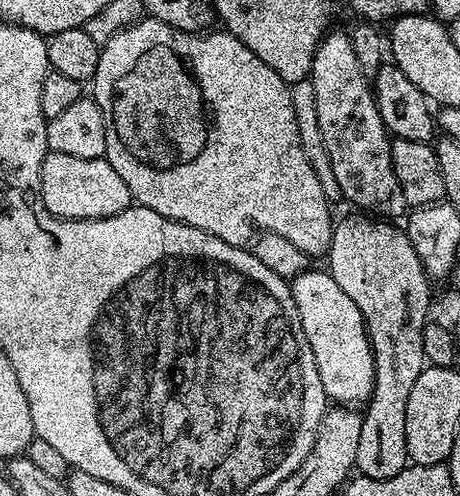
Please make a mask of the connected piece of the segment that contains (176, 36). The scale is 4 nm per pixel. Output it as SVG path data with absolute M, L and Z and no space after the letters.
M145 16L140 21L135 22L128 29L118 32L111 40L102 47L100 59L98 60L98 72L90 83L91 97L95 98L98 108L102 108L104 113L104 123L106 124L106 152L104 157L126 180L126 188L130 188L133 199L139 205L156 210L162 216L166 216L175 222L187 222L190 226L197 226L202 232L213 234L218 240L222 240L231 246L241 248L247 247L250 242L252 226L257 226L257 231L268 231L284 236L290 243L294 244L304 254L309 256L327 255L332 243L332 218L333 207L330 205L322 184L319 183L318 176L315 175L314 168L306 158L299 142L298 124L295 123L294 104L292 103L292 92L289 83L274 72L242 40L238 40L233 34L216 28L211 32L193 32L191 30L179 30L165 22L159 22L157 18Z

